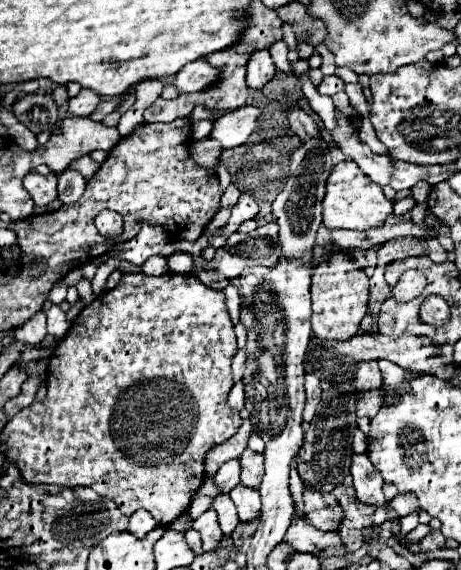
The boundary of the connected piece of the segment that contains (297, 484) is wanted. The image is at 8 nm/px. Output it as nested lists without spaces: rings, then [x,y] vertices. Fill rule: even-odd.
[[[296,456],[293,458],[290,465],[290,482],[289,488],[295,503],[296,512],[304,516],[304,503],[303,503],[303,482],[297,471]]]

